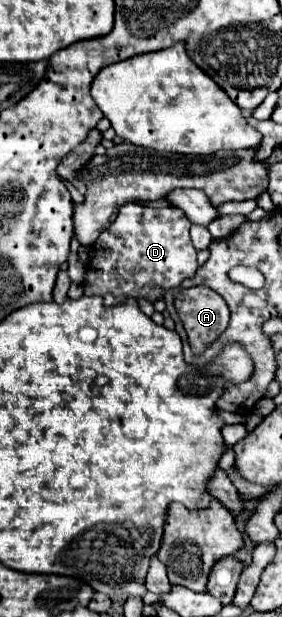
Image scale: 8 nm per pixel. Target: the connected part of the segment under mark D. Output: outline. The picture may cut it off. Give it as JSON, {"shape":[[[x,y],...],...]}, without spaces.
{"shape":[[[135,202],[125,204],[115,222],[93,244],[95,256],[89,262],[83,282],[85,294],[103,296],[107,306],[125,304],[129,298],[161,300],[167,290],[195,276],[197,250],[189,240],[189,228],[189,218],[175,206],[151,208]]]}

